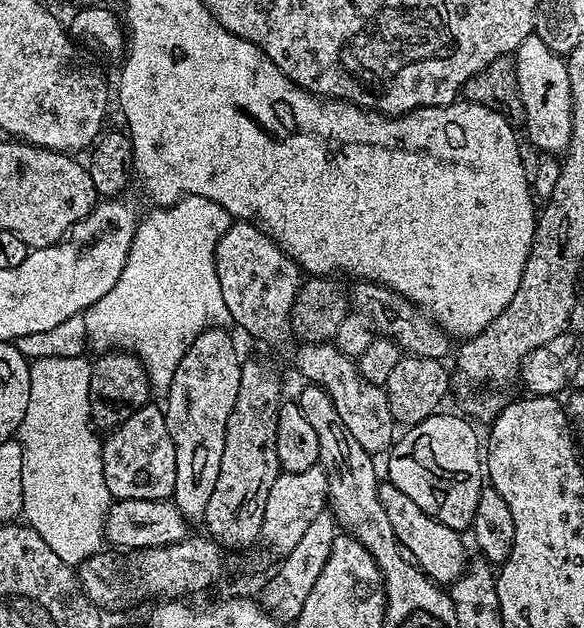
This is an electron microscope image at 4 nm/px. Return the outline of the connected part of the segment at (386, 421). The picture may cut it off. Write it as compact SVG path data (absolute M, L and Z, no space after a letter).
M304 342L299 346L301 348L296 352L297 370L305 376L305 381L319 384L326 390L326 394L330 394L330 402L334 402L342 422L346 422L346 430L350 430L358 446L373 454L387 453L394 443L394 421L385 389L381 385L366 382L366 378L360 376L357 361L336 348L335 343Z

